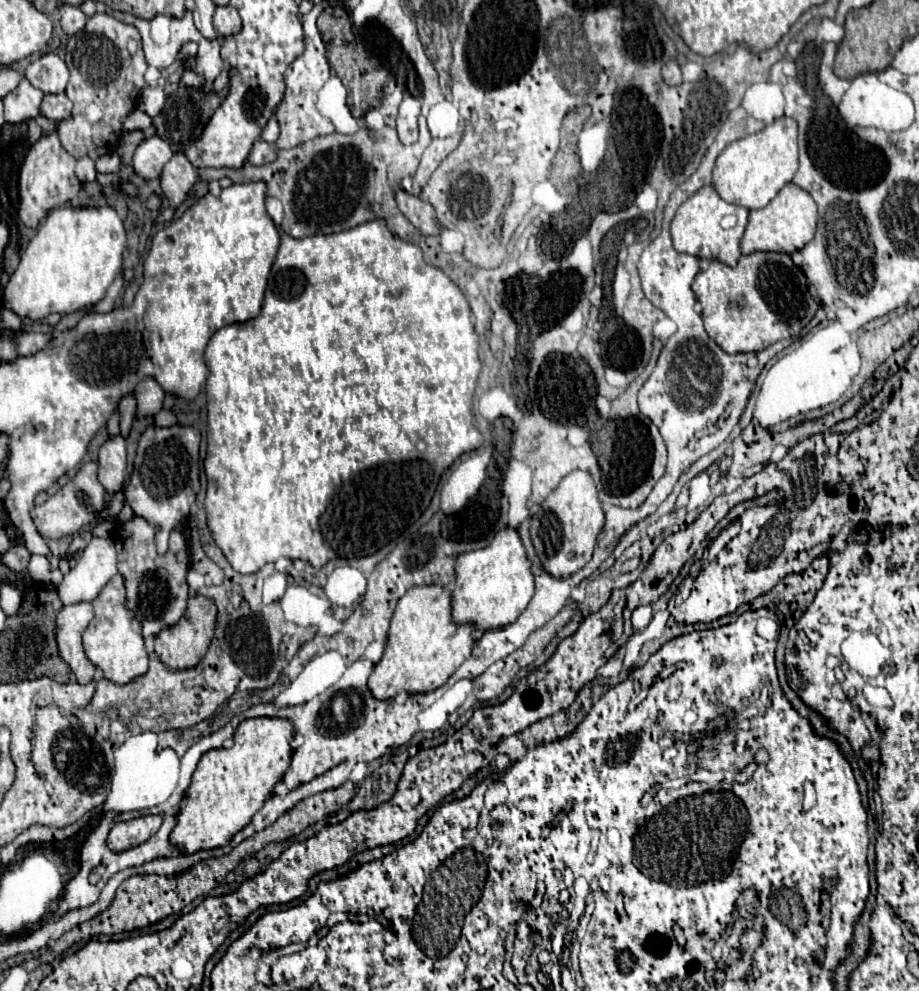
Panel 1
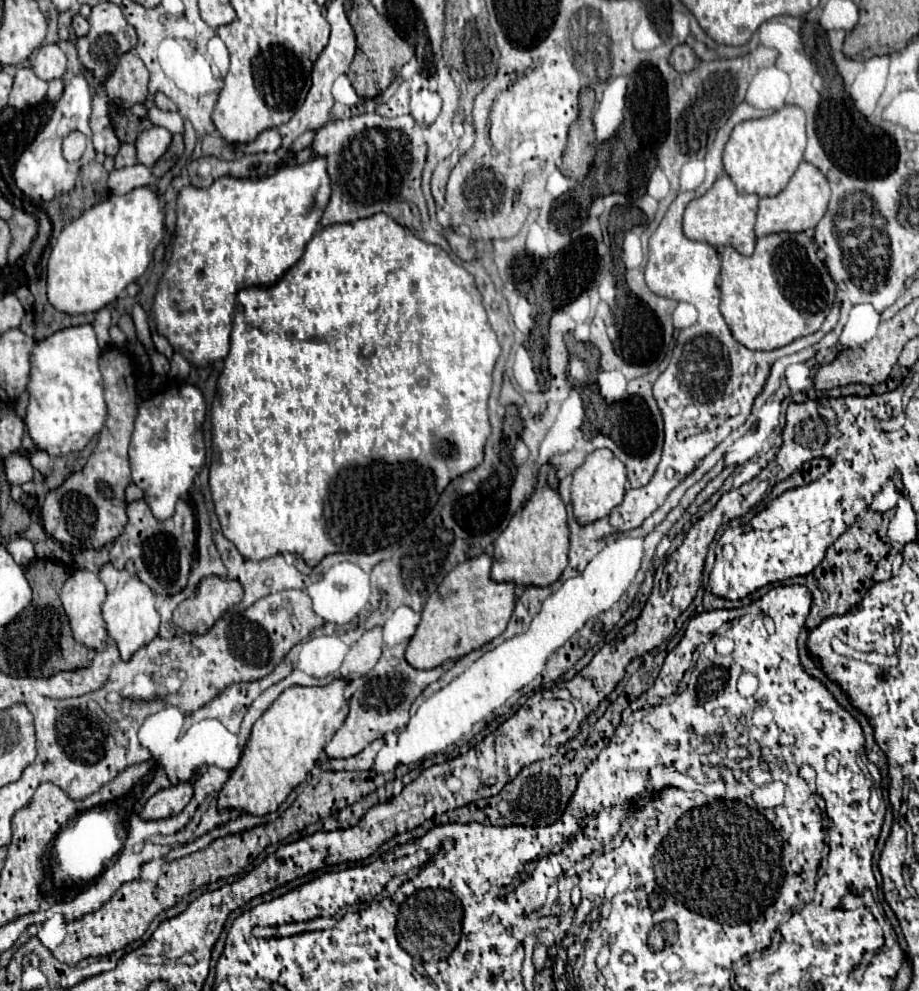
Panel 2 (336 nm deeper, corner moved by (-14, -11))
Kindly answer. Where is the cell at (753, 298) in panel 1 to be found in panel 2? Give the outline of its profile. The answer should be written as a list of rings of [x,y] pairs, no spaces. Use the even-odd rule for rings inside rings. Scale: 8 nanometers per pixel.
[[[774,233],[760,237],[756,249],[750,257],[744,257],[734,251],[734,247],[726,247],[720,255],[722,271],[720,271],[720,313],[728,323],[734,339],[748,349],[770,351],[792,343],[798,337],[812,335],[820,329],[826,315],[834,305],[836,285],[828,275],[826,265],[816,257],[816,245],[806,233]]]

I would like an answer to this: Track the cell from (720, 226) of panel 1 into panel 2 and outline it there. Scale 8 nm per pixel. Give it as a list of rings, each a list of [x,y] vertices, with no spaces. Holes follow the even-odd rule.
[[[722,173],[706,195],[694,199],[686,207],[682,229],[684,229],[684,235],[692,241],[710,243],[716,249],[734,247],[740,255],[752,255],[754,245],[756,245],[756,235],[754,235],[756,211],[758,211],[758,197],[740,195],[736,191],[732,179],[726,173]]]

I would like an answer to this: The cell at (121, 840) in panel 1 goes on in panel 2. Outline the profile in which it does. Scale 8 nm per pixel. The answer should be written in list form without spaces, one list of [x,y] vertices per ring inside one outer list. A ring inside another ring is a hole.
[[[178,783],[170,789],[158,791],[152,795],[144,809],[142,809],[142,819],[168,819],[170,815],[182,813],[182,809],[190,803],[192,799],[192,785],[190,783]]]

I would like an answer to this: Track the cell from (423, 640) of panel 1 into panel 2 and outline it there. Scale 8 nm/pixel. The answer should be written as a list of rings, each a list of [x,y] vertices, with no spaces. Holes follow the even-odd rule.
[[[486,553],[460,563],[446,575],[438,591],[428,597],[418,629],[406,647],[406,661],[412,667],[434,669],[450,659],[458,661],[460,657],[504,633],[516,603],[514,585],[494,583],[490,579],[490,565],[492,557]]]

